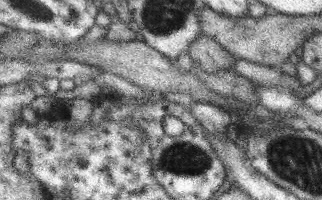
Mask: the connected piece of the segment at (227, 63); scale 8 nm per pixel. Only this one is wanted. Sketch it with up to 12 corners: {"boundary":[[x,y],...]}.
{"boundary":[[201,34],[189,54],[209,73],[234,69],[237,57]]}

